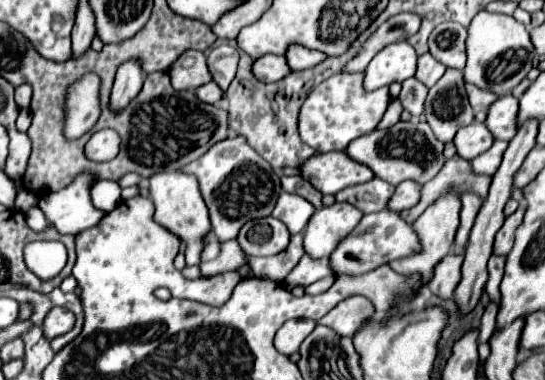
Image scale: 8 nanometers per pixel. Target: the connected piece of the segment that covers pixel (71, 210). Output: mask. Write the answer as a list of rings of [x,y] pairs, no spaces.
[[[83,172],[81,176],[77,176],[69,186],[65,186],[63,190],[55,192],[55,194],[47,194],[39,200],[39,208],[43,210],[43,214],[47,216],[47,220],[53,224],[60,234],[76,235],[91,226],[97,226],[103,218],[103,210],[95,208],[91,202],[91,186],[93,180],[89,176],[85,176],[87,172]]]

